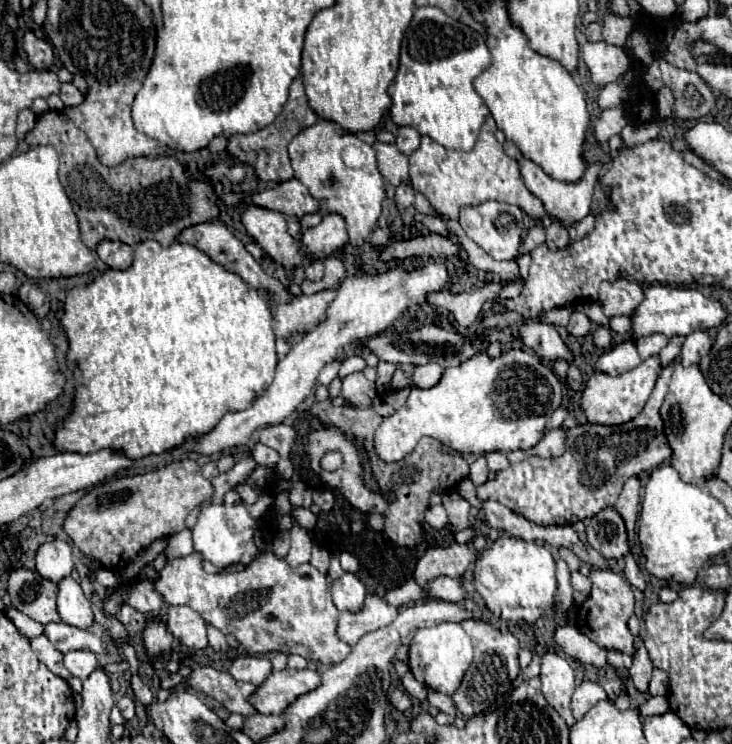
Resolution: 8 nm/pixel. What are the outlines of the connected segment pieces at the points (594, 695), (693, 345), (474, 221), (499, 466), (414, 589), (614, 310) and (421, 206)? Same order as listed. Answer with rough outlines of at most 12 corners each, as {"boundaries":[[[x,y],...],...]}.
{"boundaries":[[[582,681],[572,695],[574,719],[608,699],[598,683]],[[706,331],[686,337],[680,353],[684,367],[698,363],[712,349]],[[486,201],[460,225],[496,261],[514,259],[522,209]],[[488,453],[490,471],[508,469],[510,461],[504,453]],[[414,579],[390,591],[386,601],[394,607],[424,599]],[[616,279],[600,285],[600,305],[608,317],[632,315],[644,289]],[[416,193],[414,209],[424,215],[436,215],[422,193]]]}

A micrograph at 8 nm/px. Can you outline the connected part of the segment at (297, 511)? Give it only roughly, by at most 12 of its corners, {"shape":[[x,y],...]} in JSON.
{"shape":[[293,506],[291,517],[311,530],[317,523],[310,509]]}

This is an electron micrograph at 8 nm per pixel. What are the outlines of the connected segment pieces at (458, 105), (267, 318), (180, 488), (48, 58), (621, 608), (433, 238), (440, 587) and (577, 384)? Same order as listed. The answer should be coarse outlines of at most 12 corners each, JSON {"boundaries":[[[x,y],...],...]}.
{"boundaries":[[[418,7],[388,87],[390,119],[474,147],[484,35]],[[138,243],[66,297],[56,447],[166,453],[248,409],[268,301]],[[196,461],[110,479],[68,513],[86,557],[120,571],[211,499]],[[32,31],[24,35],[22,49],[34,69],[50,69],[54,53],[50,43]],[[592,569],[576,627],[604,649],[632,653],[626,577]],[[416,235],[392,243],[382,261],[428,255],[446,259],[458,255],[458,245],[442,235]],[[436,577],[426,583],[432,599],[460,603],[464,587],[452,577]],[[576,365],[568,369],[568,385],[582,391],[582,373]]]}

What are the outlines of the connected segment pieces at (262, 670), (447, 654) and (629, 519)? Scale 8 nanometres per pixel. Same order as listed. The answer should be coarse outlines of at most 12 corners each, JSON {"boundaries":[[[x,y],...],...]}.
{"boundaries":[[[238,657],[228,673],[260,685],[272,665],[266,657]],[[462,625],[418,629],[408,667],[452,695],[472,663]],[[640,481],[624,483],[614,505],[626,523],[630,543],[636,537],[634,525],[640,505]]]}

